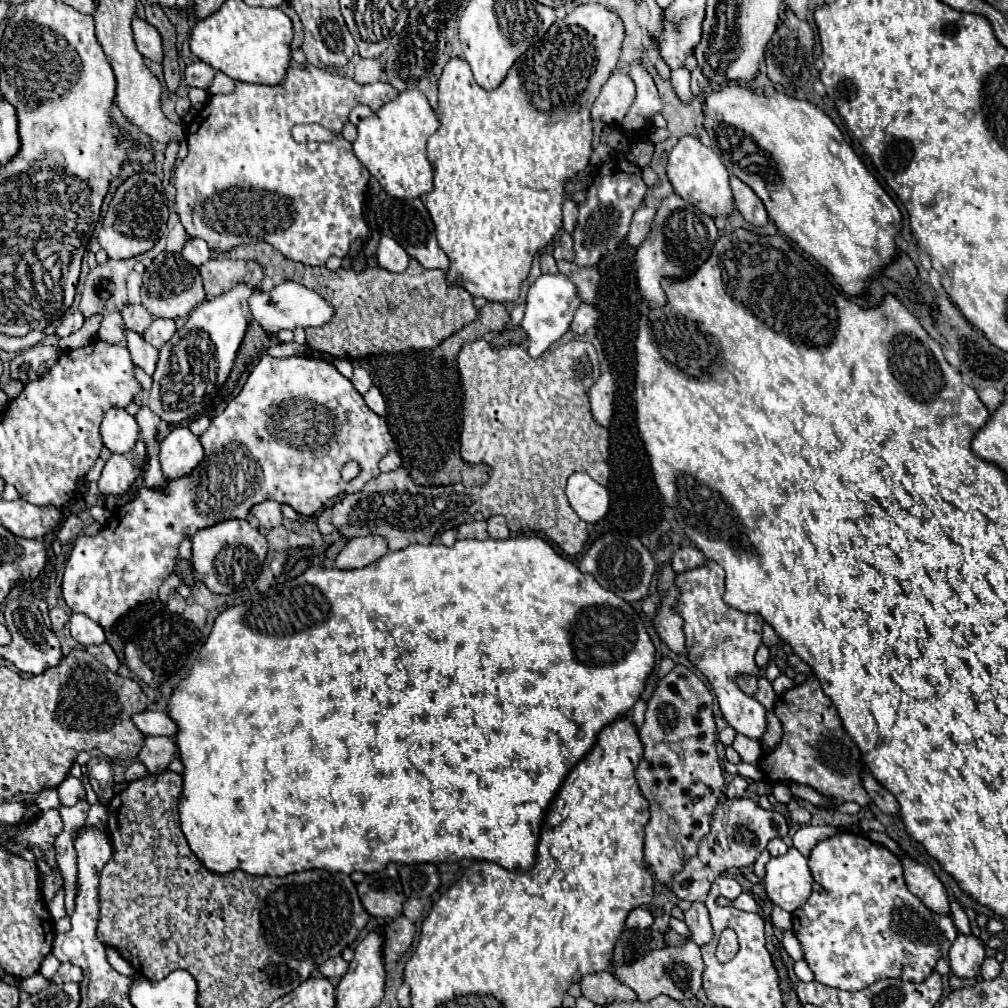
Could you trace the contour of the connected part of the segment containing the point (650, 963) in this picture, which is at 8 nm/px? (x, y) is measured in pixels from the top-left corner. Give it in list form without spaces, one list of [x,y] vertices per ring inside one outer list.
[[[690,940],[684,946],[678,946],[678,948],[666,946],[660,950],[652,950],[630,964],[622,964],[622,968],[618,968],[618,966],[612,968],[614,978],[618,982],[626,984],[628,988],[632,988],[638,994],[640,1002],[644,1002],[644,998],[652,1000],[658,994],[668,994],[674,1000],[686,1000],[700,990],[702,972],[704,972],[704,962],[700,956],[700,948],[698,948],[698,944],[694,944]]]

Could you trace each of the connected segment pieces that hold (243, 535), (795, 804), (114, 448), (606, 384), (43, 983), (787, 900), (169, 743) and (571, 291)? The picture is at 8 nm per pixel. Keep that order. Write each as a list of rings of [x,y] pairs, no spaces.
[[[224,520],[192,536],[192,566],[196,578],[212,592],[230,594],[238,588],[248,588],[256,580],[266,558],[266,548],[266,538],[248,520]]]
[[[792,798],[792,800],[788,802],[788,812],[790,812],[790,820],[792,820],[794,824],[804,826],[804,824],[810,822],[810,812],[798,802],[798,798]]]
[[[110,408],[104,414],[102,426],[100,426],[100,434],[102,434],[102,442],[110,452],[118,452],[118,454],[126,454],[130,452],[130,448],[134,448],[136,440],[138,440],[138,424],[136,418],[130,416],[124,408]]]
[[[610,372],[602,374],[596,384],[590,388],[590,408],[594,422],[608,428],[612,414],[614,414],[614,376]]]
[[[38,972],[38,974],[34,974],[32,978],[26,978],[26,980],[22,980],[22,982],[20,982],[20,986],[22,986],[22,990],[24,990],[26,994],[38,994],[38,992],[40,992],[40,990],[44,990],[48,984],[50,984],[50,982],[48,982],[48,980],[44,980],[40,972]]]
[[[790,848],[784,856],[770,858],[770,862],[766,864],[766,894],[772,904],[784,908],[786,912],[794,912],[802,904],[806,904],[812,892],[810,884],[812,874],[808,860],[796,848]]]
[[[146,736],[144,746],[136,756],[136,760],[142,762],[150,774],[158,774],[158,772],[164,772],[168,762],[174,760],[176,756],[178,756],[178,750],[172,738]]]
[[[542,274],[534,280],[534,284],[528,288],[526,310],[520,324],[522,330],[526,332],[526,352],[530,358],[534,360],[540,358],[554,342],[562,338],[564,332],[568,332],[568,326],[578,306],[580,306],[580,300],[578,300],[576,288],[564,274]]]

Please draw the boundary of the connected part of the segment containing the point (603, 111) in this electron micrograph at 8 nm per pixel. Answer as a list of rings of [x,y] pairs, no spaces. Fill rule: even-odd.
[[[614,72],[602,86],[600,96],[592,104],[592,120],[602,120],[606,124],[618,124],[624,120],[626,112],[634,102],[634,82],[628,74]]]

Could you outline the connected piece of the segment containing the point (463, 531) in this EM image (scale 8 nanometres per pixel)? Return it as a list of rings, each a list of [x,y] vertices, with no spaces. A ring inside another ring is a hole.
[[[486,520],[482,522],[470,522],[470,524],[462,524],[458,528],[458,540],[464,538],[474,538],[474,540],[486,540],[488,532],[486,532]]]

